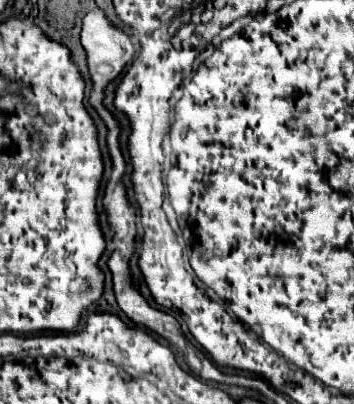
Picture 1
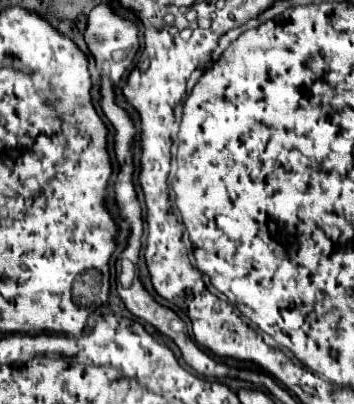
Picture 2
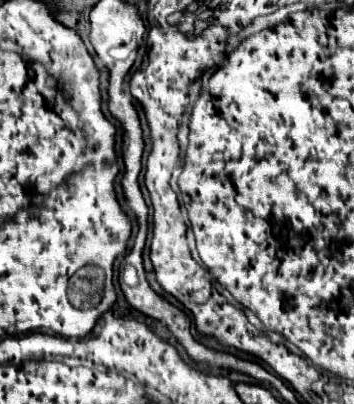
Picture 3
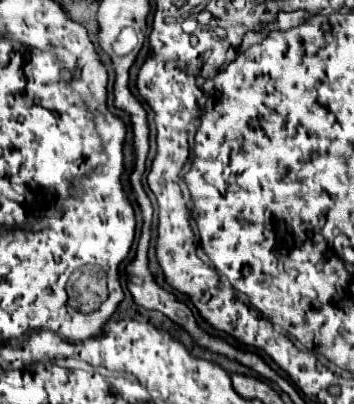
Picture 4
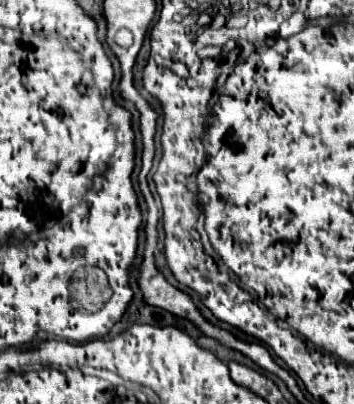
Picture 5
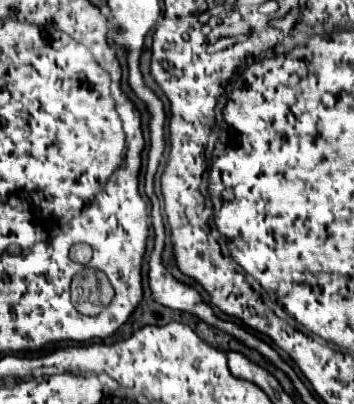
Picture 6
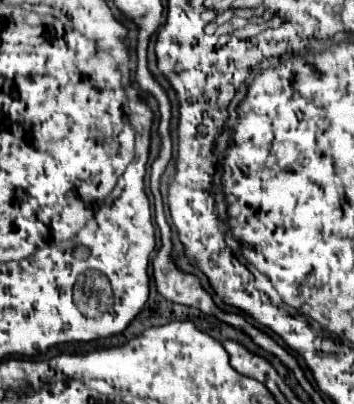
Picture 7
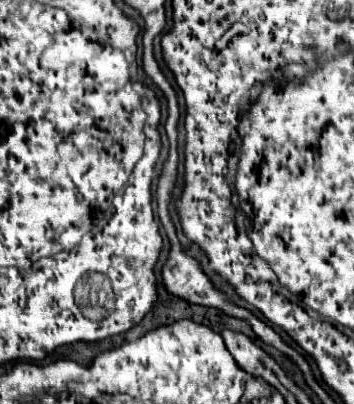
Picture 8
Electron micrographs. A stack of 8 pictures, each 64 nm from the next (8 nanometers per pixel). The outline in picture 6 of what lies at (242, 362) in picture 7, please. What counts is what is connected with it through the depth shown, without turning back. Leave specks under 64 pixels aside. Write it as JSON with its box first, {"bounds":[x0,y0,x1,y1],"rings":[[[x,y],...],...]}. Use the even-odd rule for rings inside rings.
{"bounds":[228,352,254,382],"rings":[[[228,352],[228,366],[236,378],[254,382],[254,362],[250,362],[246,356],[238,352]]]}

